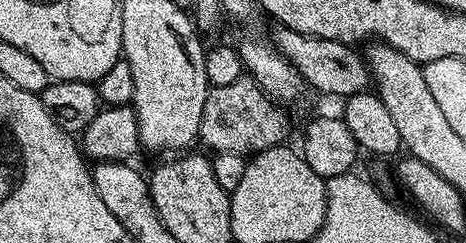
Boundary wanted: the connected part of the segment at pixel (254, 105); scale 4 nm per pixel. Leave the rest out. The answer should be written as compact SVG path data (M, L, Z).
M250 76L234 80L234 84L211 87L202 108L199 141L205 142L216 154L234 152L251 156L274 148L281 145L288 134L288 118L280 110L283 109L267 97Z

